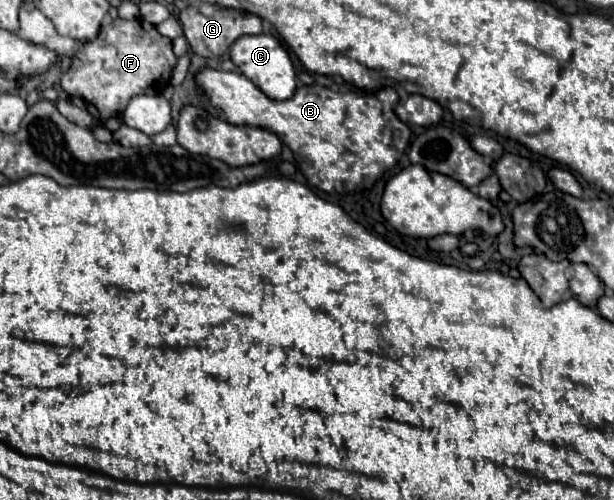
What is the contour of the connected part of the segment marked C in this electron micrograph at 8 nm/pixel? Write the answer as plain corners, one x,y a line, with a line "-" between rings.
243,35
239,37
233,45
231,45
231,61
241,69
241,73
255,81
255,85
259,85
259,89
263,89
263,93
267,93
267,97
277,99
277,101
285,101
287,97
291,97
291,93
295,93
297,89
297,75
291,63
291,57
287,53
287,49
279,43
277,37
273,35

